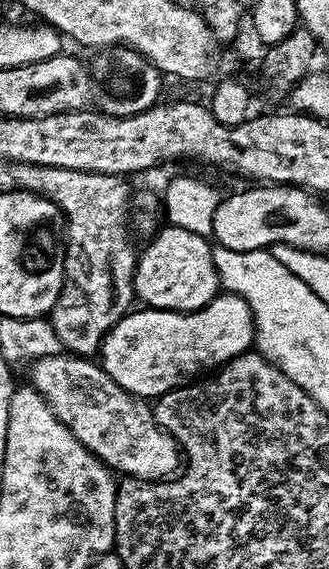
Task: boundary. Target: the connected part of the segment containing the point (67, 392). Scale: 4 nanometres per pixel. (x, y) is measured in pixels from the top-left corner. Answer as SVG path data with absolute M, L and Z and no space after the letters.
M62 351L33 361L28 369L28 384L37 389L39 395L43 395L51 411L71 431L71 435L75 435L75 439L79 439L83 447L90 449L110 469L125 477L138 477L144 481L164 481L172 478L182 468L181 447L157 422L153 414L153 405L146 398L137 397L134 393L128 393L123 387L119 387L119 383L115 383L115 379L111 379L111 375L107 375L107 371L101 368L96 360Z

